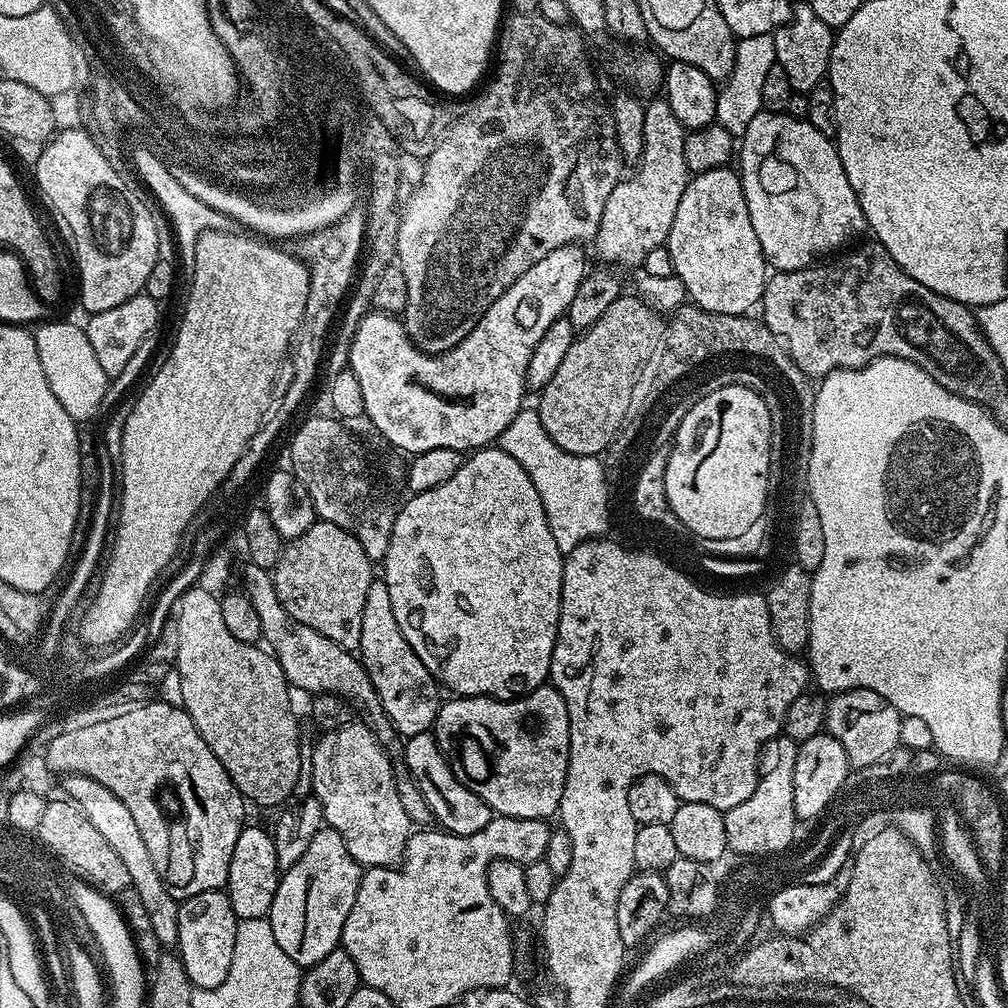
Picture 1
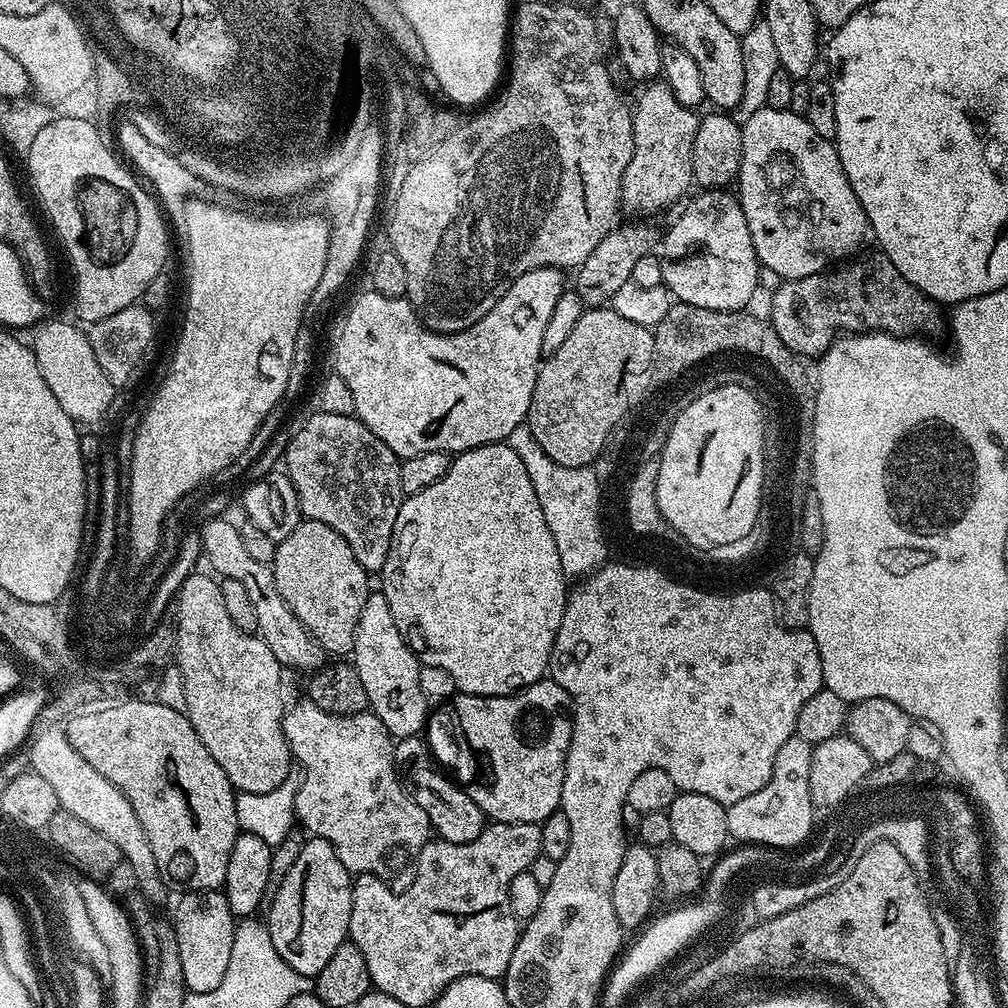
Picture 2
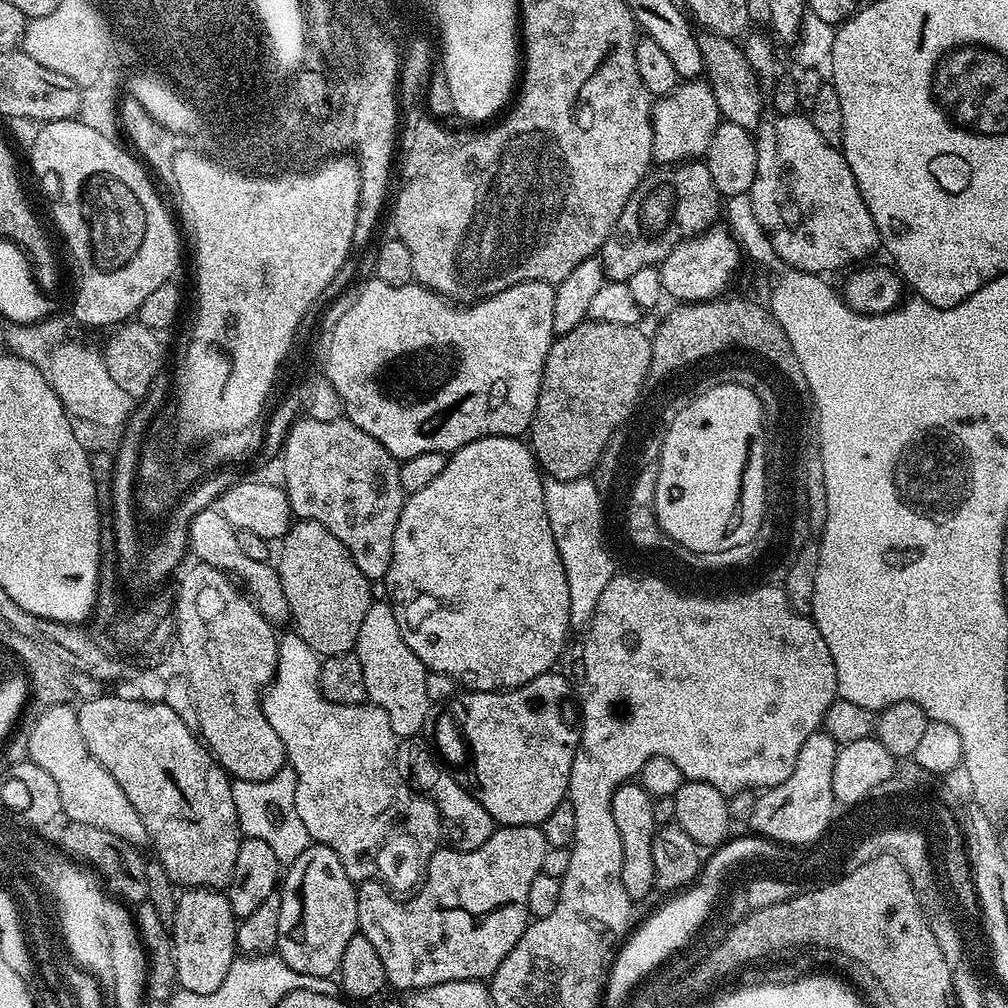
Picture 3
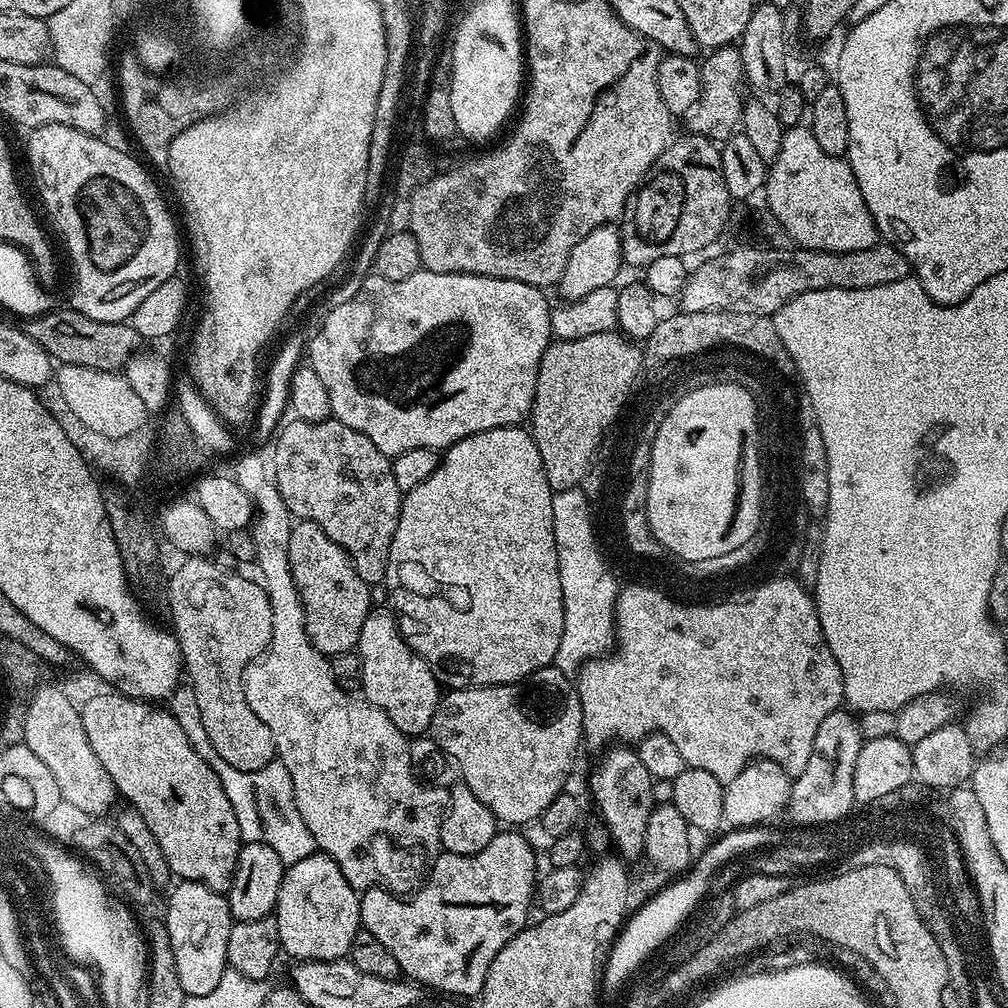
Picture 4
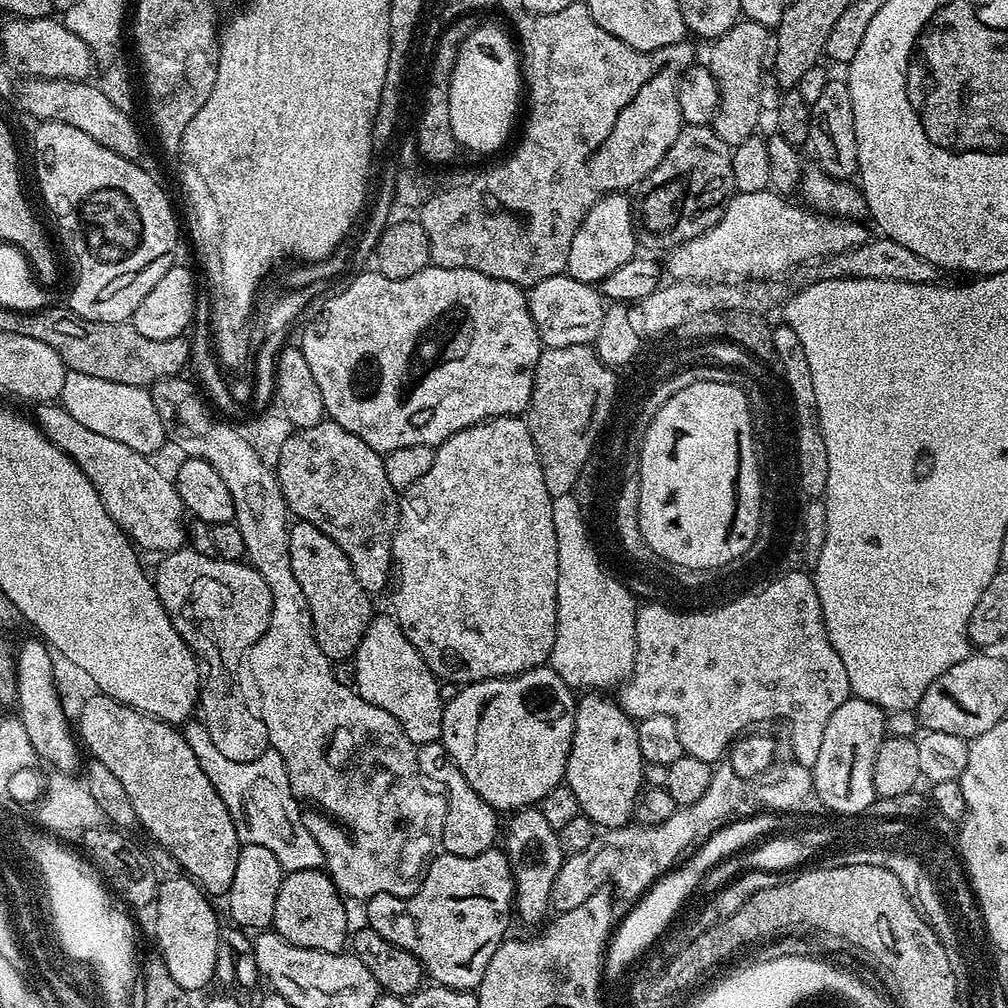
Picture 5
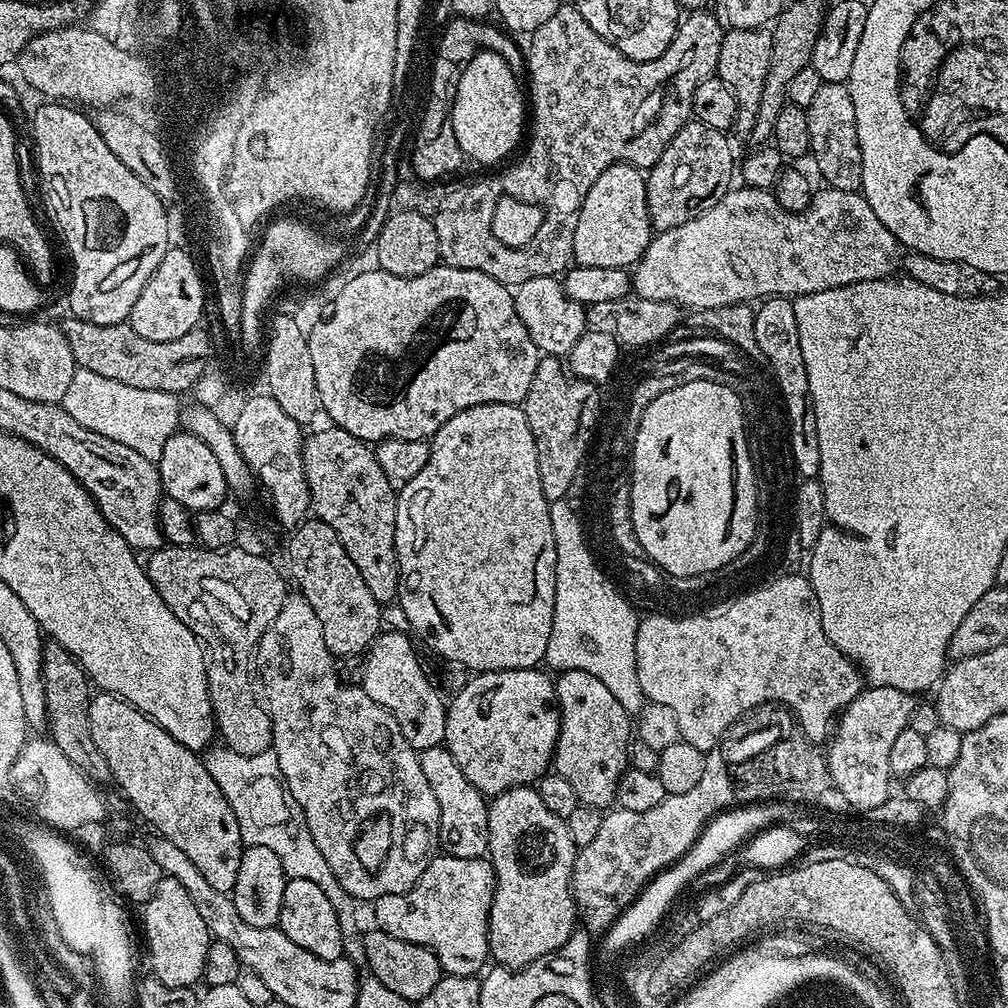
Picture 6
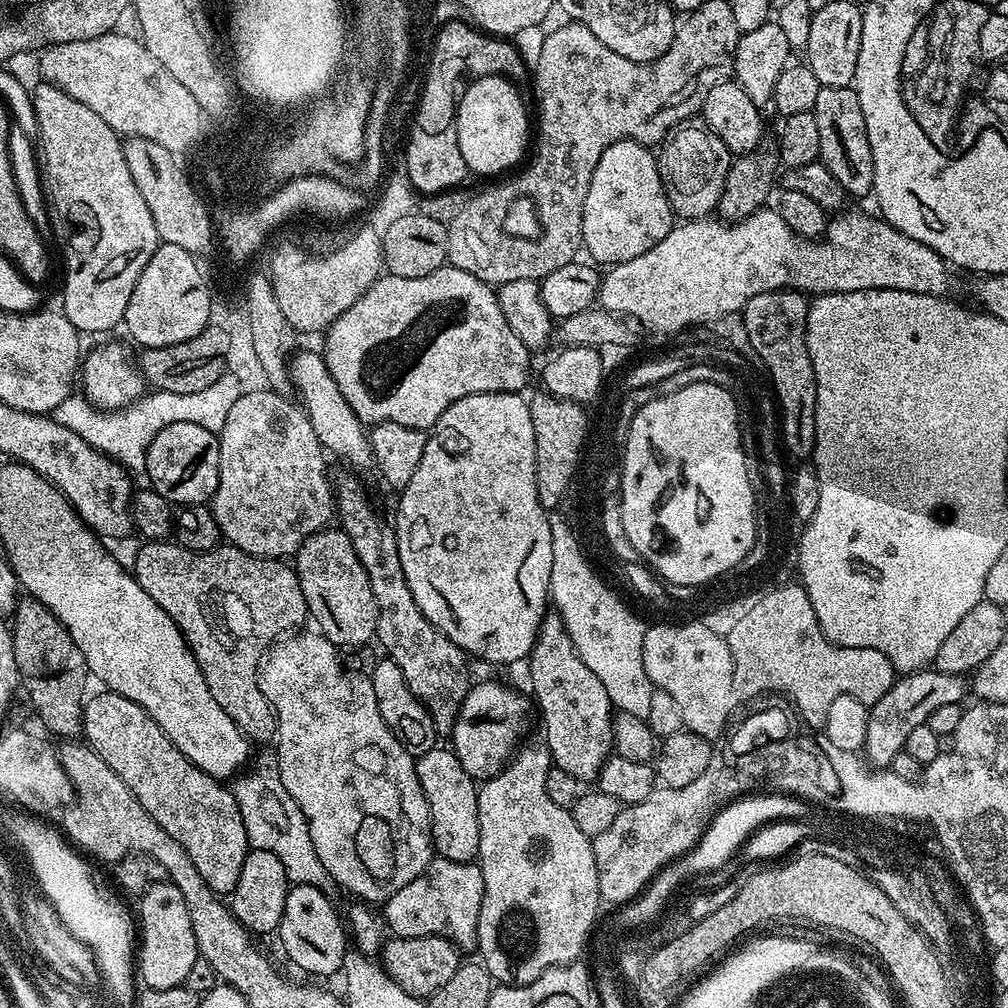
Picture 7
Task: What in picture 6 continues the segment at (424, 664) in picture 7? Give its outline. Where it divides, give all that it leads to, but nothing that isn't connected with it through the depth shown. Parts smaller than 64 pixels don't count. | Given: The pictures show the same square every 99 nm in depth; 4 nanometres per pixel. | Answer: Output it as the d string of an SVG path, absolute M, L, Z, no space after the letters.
M327 427L304 441L304 480L308 483L311 511L315 519L336 531L370 594L381 606L388 606L400 590L400 563L394 538L397 489L386 482L375 451L365 441L341 428Z

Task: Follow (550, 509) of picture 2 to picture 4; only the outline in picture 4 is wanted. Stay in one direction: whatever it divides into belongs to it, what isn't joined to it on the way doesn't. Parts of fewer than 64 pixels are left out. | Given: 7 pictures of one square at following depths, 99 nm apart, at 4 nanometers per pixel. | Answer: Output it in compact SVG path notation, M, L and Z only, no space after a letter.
M571 488L555 493L552 497L554 506L554 542L558 550L558 574L562 578L562 606L564 607L564 629L562 642L558 642L558 654L554 666L560 672L579 673L580 667L588 660L599 660L613 651L616 643L616 616L612 613L615 606L612 576L604 572L600 556L596 556L596 544L592 544L592 528L588 528L588 517L592 506L580 488Z

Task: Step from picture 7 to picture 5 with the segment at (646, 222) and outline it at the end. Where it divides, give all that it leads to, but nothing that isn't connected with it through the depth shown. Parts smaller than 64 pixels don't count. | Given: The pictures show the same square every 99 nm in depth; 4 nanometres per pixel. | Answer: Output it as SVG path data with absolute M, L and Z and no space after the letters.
M609 192L594 202L594 206L590 206L582 226L578 226L574 234L574 242L570 242L567 275L573 276L578 282L599 285L600 281L614 274L618 266L626 266L626 262L637 255L636 226L632 219L634 204L626 197L618 192Z

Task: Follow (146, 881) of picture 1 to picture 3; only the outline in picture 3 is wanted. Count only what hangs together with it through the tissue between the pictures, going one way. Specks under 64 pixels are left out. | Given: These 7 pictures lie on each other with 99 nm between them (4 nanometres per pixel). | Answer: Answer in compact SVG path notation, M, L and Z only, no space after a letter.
M71 704L50 706L50 710L35 717L33 724L36 725L26 732L26 756L31 763L42 766L42 770L46 770L50 778L54 778L55 784L58 785L58 798L62 798L60 812L74 822L86 822L86 826L110 830L110 834L118 834L118 838L130 842L135 848L143 849L149 843L146 826L142 826L142 818L138 818L138 810L130 806L130 798L126 798L122 786L118 786L118 782L114 782L114 778L90 754L82 738L82 730L78 726L76 708Z

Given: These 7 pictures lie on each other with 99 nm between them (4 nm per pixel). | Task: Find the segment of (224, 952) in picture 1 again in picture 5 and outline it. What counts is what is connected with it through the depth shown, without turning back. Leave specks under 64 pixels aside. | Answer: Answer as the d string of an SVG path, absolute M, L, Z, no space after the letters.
M183 874L175 875L165 884L163 881L156 889L155 947L166 962L166 970L170 970L174 982L178 982L178 986L185 988L190 994L196 994L199 988L213 983L222 923L216 917L216 912L212 909L213 901L204 889Z

